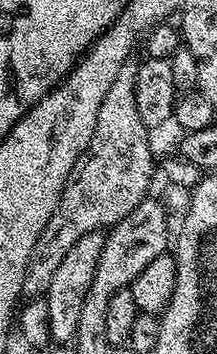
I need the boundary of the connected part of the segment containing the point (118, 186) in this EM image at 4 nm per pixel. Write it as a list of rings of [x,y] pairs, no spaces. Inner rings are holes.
[[[127,61],[120,73],[116,73],[112,89],[108,89],[104,96],[100,113],[96,113],[92,141],[76,161],[60,193],[60,201],[52,217],[48,217],[48,225],[44,225],[44,233],[40,233],[36,241],[36,249],[32,249],[22,286],[23,296],[45,296],[60,261],[64,261],[68,249],[72,249],[72,245],[76,245],[84,233],[116,226],[151,194],[150,182],[154,175],[156,179],[156,159],[154,163],[154,151],[150,148],[151,132],[144,121],[140,121],[140,112],[136,107],[138,66],[137,62]]]

